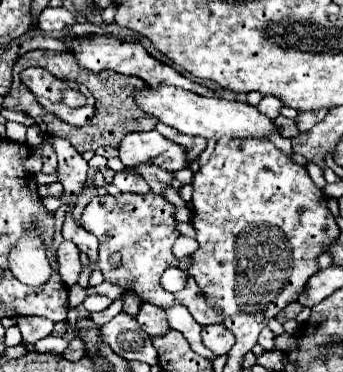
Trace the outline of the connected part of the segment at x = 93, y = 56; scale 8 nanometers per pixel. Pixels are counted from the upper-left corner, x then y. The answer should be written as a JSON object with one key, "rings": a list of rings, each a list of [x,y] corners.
{"rings":[[[96,35],[94,39],[86,39],[86,41],[76,41],[76,39],[66,39],[68,43],[68,49],[76,55],[80,67],[88,69],[88,71],[94,71],[94,73],[100,73],[100,71],[116,71],[116,73],[122,73],[122,75],[136,75],[140,79],[144,79],[150,87],[162,87],[162,85],[172,85],[172,87],[180,87],[180,89],[190,89],[192,93],[198,93],[198,95],[204,95],[204,97],[220,97],[218,91],[212,91],[200,83],[194,83],[192,79],[184,77],[182,73],[178,73],[174,67],[154,59],[152,55],[148,55],[148,51],[140,45],[140,43],[124,43],[120,39],[106,39],[106,37],[100,37]]]}

